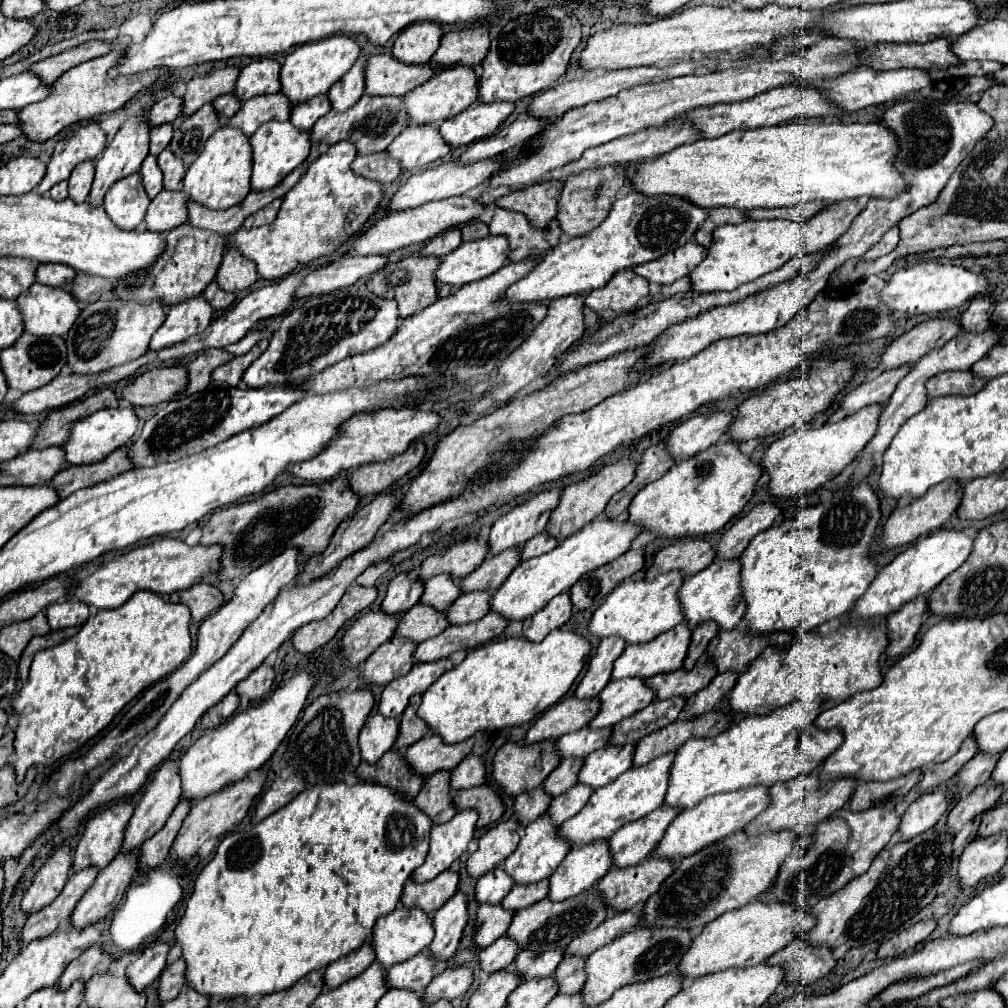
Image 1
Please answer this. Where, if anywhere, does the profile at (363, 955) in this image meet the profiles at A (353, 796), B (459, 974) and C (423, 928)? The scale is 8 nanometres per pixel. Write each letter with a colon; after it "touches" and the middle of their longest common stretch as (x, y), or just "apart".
A: touches (346, 954)
B: apart
C: touches (374, 948)

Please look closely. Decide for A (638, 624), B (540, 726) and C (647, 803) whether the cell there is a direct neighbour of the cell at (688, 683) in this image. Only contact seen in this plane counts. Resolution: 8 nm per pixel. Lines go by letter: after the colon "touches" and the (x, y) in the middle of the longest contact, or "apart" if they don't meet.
A: apart
B: apart
C: apart

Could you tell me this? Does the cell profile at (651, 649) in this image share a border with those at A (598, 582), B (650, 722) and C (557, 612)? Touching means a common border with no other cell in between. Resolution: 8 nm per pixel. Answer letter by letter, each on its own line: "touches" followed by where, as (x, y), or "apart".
A: apart
B: apart
C: apart

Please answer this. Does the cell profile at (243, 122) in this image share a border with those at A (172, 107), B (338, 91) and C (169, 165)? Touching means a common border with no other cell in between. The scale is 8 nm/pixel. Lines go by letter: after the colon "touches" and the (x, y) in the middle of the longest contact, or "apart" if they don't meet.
A: apart
B: apart
C: apart

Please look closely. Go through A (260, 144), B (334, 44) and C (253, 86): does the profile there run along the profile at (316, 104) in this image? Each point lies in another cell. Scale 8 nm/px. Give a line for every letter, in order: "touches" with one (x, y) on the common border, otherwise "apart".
A: touches (298, 126)
B: touches (310, 98)
C: apart

